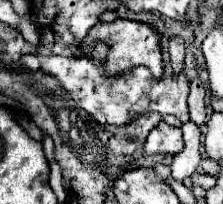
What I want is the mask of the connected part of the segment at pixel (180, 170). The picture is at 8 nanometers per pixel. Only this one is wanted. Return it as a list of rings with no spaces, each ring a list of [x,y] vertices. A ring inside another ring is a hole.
[[[194,122],[182,124],[184,134],[184,150],[172,160],[172,176],[174,180],[184,180],[192,176],[200,164],[200,128]]]

